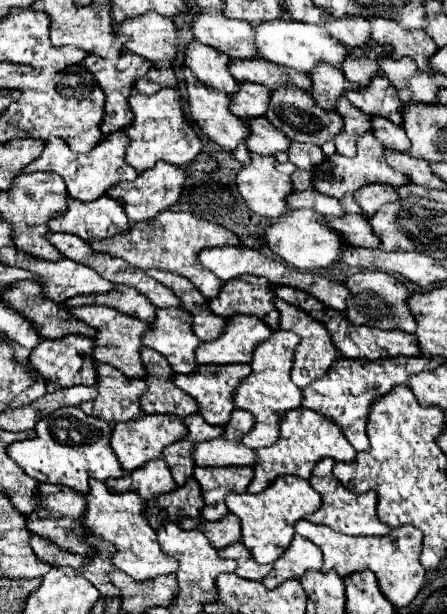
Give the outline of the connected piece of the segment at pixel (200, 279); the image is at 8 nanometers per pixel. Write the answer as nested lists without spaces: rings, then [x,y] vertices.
[[[167,210],[167,212],[159,212],[159,216],[155,216],[155,220],[131,224],[131,228],[127,232],[123,232],[123,236],[113,236],[111,240],[89,240],[89,244],[91,244],[91,248],[95,248],[95,252],[123,258],[125,262],[137,266],[139,270],[157,268],[157,270],[185,276],[209,300],[213,296],[217,296],[223,280],[219,280],[215,274],[211,274],[207,268],[203,268],[197,262],[197,254],[199,254],[199,250],[211,248],[211,246],[225,246],[225,244],[237,246],[239,238],[233,232],[229,232],[227,228],[207,222],[203,218],[197,218],[189,212]]]

